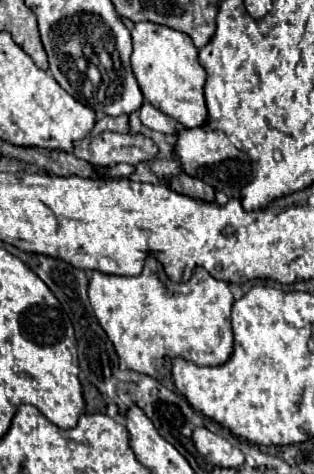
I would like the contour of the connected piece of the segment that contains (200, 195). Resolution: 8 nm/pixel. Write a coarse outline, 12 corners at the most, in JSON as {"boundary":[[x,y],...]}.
{"boundary":[[178,173],[168,183],[176,193],[214,201],[204,181]]}

